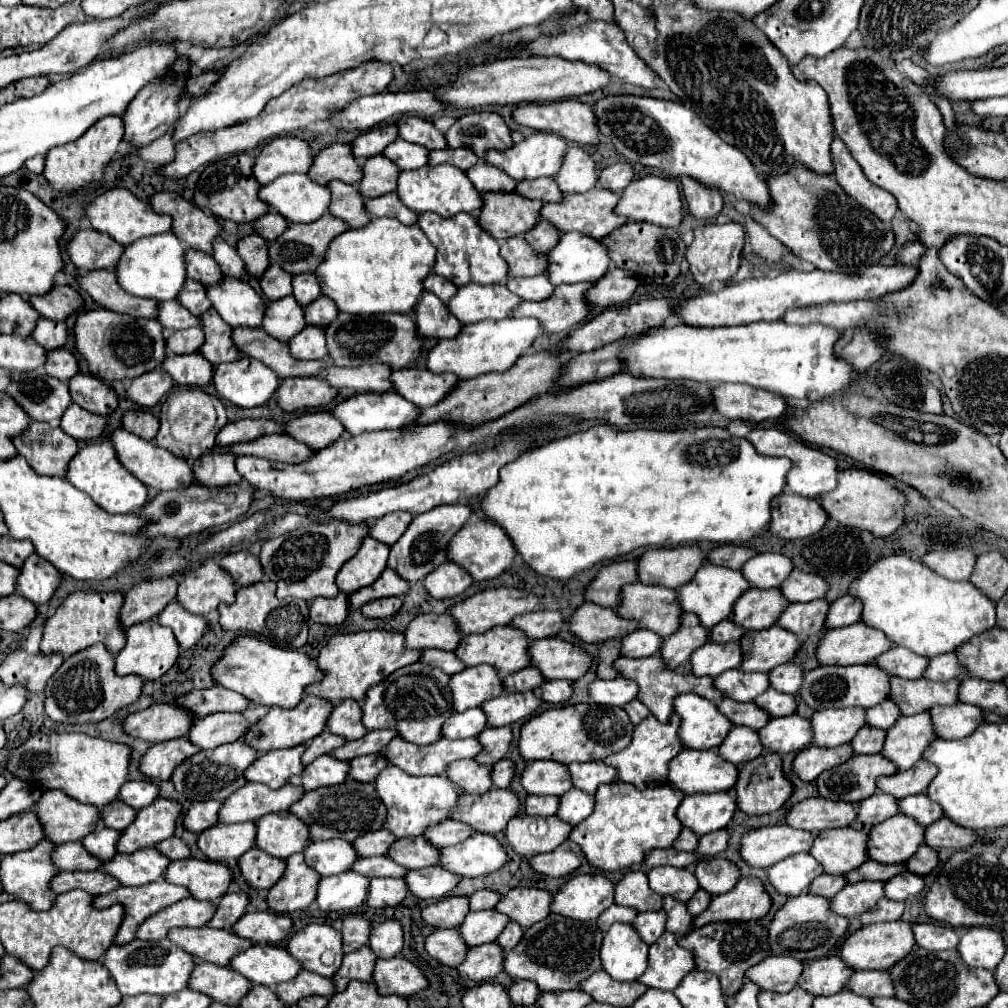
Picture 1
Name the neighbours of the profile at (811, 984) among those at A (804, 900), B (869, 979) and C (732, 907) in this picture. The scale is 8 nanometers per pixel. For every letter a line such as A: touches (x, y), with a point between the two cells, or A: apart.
A: touches (819, 958)
B: touches (847, 979)
C: apart

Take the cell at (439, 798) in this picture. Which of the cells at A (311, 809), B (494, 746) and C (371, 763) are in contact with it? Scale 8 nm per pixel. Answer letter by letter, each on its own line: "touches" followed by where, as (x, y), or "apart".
A: touches (381, 802)
B: apart
C: touches (379, 772)

